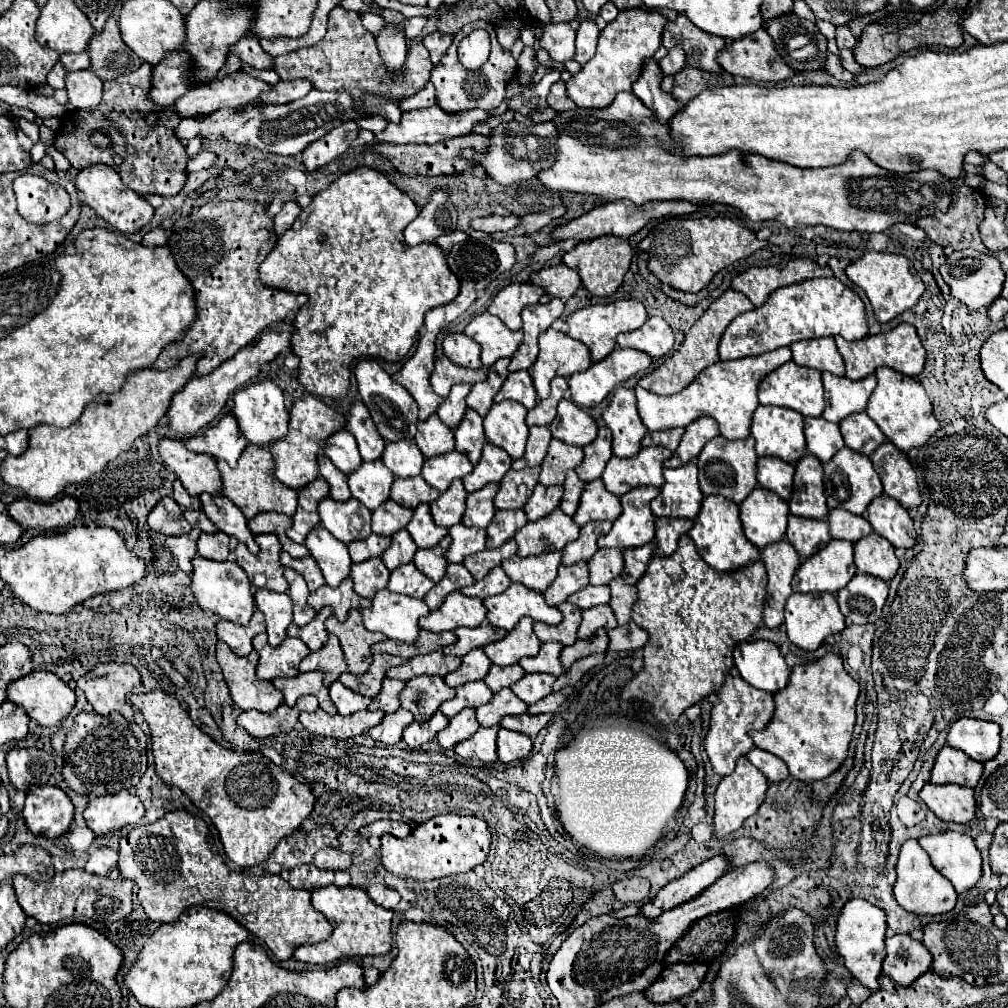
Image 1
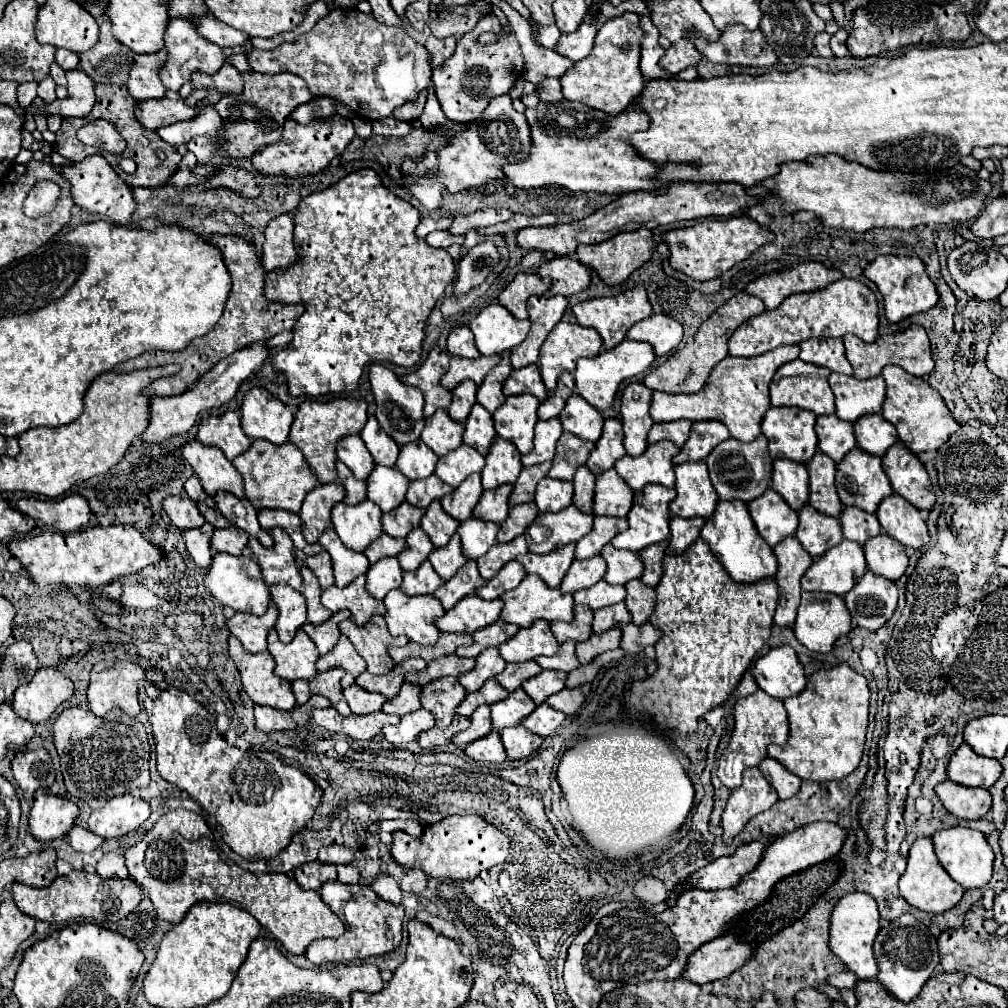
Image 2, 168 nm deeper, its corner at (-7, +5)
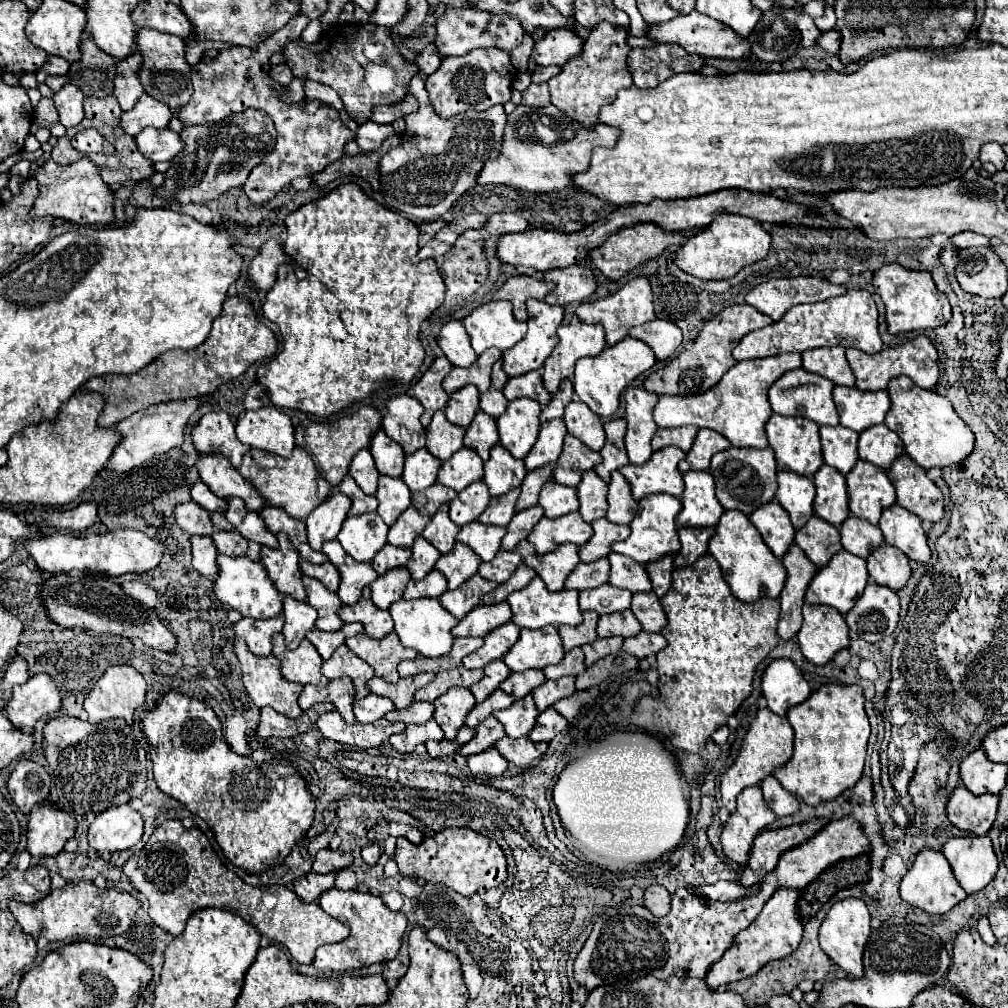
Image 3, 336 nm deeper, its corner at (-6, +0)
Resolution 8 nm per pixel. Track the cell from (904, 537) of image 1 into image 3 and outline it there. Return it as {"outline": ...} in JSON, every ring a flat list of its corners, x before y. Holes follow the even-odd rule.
{"outline":[[893,505,885,509,879,521,885,543,901,549,911,561,927,563,931,559,931,549,927,547,927,535,921,527,921,519,907,509]]}

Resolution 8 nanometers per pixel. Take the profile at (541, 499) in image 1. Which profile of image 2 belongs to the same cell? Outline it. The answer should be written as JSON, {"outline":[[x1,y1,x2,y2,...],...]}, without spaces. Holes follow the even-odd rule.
{"outline":[[544,478,538,482,536,500,540,512,558,512,572,504,572,482]]}

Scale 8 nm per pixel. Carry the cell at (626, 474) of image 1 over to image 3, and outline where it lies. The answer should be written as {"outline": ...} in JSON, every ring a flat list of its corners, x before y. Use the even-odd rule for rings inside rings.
{"outline":[[665,447,653,453,653,457,643,465,623,465,619,473,629,481,633,497,639,501,651,493,667,493,681,497,685,485,677,463,685,459,679,447]]}

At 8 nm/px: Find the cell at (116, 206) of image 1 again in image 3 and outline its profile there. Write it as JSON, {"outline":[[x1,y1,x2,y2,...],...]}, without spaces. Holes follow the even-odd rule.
{"outline":[[83,157,71,165,45,161,35,169,35,179,39,181,39,195,29,211,29,217,59,217,79,225,109,225,113,221,113,193,107,183,103,183,91,159]]}

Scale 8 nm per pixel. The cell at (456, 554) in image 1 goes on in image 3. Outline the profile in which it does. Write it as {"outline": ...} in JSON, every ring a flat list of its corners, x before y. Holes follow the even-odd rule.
{"outline":[[473,521,461,527,457,541,469,545,483,561,491,561,499,553,501,539,505,533,507,533,505,527,483,525,479,521]]}

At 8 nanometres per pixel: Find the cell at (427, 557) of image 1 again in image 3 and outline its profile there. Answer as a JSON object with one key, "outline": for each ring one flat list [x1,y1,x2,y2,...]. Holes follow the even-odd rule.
{"outline":[[455,543,453,551,439,557,435,569,445,575,449,589,457,589,477,573,479,565,481,565,481,559,471,547,463,543]]}

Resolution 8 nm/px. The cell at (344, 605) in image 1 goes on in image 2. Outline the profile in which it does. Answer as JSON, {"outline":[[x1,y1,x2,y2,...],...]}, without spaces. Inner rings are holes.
{"outline":[[358,576,354,582,350,582,344,588,330,586,328,590,322,592,322,604,330,612,338,612,338,610,348,608,352,612,352,620,358,626,364,626,370,620,370,616,386,612,384,604,366,592,364,582,366,582,366,578]]}

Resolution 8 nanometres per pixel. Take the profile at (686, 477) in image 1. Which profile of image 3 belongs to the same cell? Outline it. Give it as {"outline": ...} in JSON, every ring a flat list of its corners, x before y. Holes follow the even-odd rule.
{"outline":[[689,471,683,481,683,509,677,515,677,523,681,527,715,527,725,509,715,497,713,477,707,471]]}

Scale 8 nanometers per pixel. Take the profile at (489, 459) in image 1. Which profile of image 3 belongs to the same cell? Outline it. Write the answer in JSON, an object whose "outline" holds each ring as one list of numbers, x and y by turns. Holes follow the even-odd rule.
{"outline":[[497,443,491,449,491,457,485,463,485,477,483,477,491,497,499,497,519,487,525,475,527,475,525,463,521,459,515,459,503,445]]}

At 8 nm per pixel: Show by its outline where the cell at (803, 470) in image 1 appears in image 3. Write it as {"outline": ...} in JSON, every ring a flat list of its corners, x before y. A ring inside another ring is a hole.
{"outline":[[823,465,815,475,813,475,817,495,815,495,815,515,825,519,827,523,839,527,847,517,849,517,849,499,847,499,847,485,845,477,829,467]]}

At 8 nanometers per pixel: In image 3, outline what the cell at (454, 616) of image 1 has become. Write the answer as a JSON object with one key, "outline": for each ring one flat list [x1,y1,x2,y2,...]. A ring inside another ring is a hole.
{"outline":[[507,601,497,605,479,605,469,615,465,615,457,627,453,627,455,637,485,637,491,629,509,623,513,617]]}

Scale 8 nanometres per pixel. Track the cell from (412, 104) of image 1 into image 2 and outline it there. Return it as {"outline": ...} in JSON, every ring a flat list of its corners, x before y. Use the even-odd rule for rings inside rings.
{"outline":[[420,92,420,96,416,100,412,100,410,104,402,104,402,108,396,108,392,116,400,118,400,120,406,120,406,122,420,118,420,114,424,110,424,104,426,104,426,96,428,96,428,92]]}

